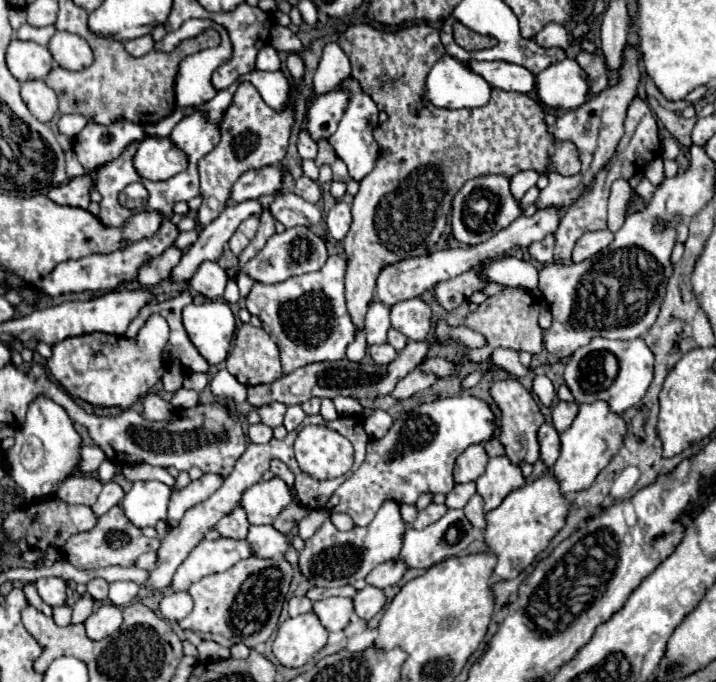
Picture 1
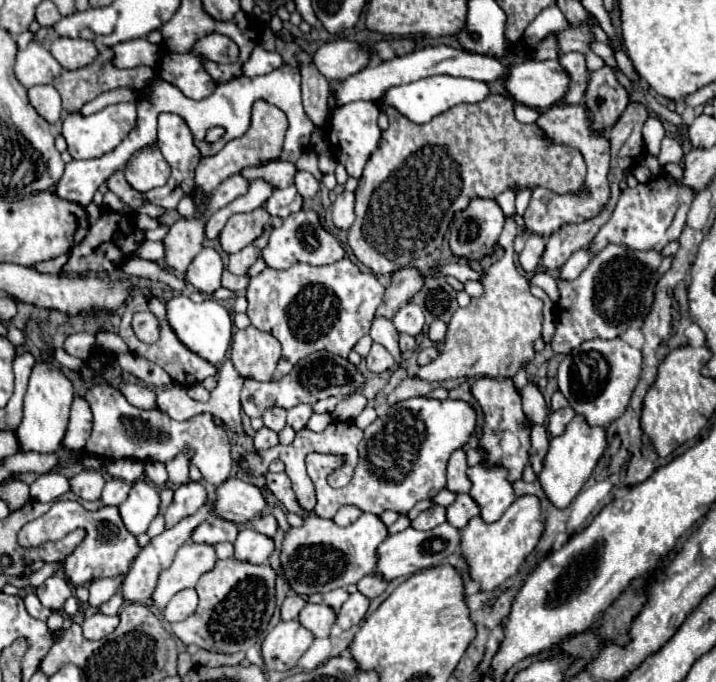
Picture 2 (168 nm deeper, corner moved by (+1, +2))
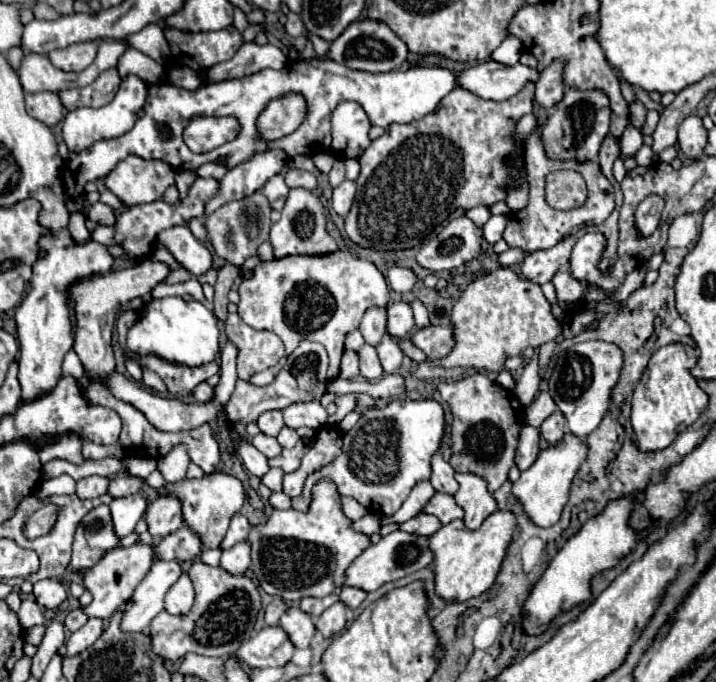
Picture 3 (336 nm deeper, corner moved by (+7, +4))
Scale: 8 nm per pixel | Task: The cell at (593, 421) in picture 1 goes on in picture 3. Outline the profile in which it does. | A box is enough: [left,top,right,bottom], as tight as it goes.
[511,434,587,528]

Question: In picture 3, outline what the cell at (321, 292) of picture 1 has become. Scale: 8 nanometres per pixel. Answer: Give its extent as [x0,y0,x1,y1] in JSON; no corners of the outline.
[239,250,389,386]

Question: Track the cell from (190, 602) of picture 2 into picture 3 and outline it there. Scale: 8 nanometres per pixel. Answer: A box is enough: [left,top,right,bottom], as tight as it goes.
[165,574,193,614]

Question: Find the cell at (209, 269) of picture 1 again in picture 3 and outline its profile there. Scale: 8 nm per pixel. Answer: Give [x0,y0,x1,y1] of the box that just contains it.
[157,226,211,276]

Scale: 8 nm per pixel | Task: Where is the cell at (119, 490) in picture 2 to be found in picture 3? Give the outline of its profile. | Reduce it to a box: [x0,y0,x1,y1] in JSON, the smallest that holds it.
[109,474,145,498]

